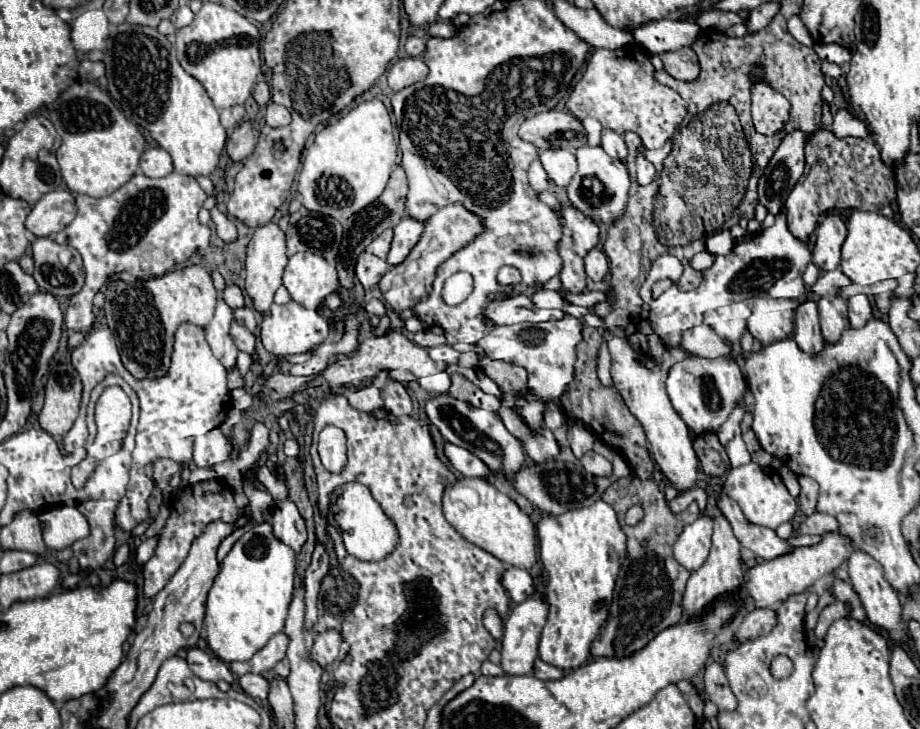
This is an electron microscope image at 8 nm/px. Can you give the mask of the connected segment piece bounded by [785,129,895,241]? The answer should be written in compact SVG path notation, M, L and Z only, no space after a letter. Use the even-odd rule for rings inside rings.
M829 129L815 131L805 145L807 171L803 183L799 181L785 201L787 223L791 233L807 241L815 231L817 221L827 211L841 209L861 209L861 211L881 211L887 203L895 199L895 171L881 161L881 153L871 139L845 137L837 139ZM889 183L889 193L887 193Z

